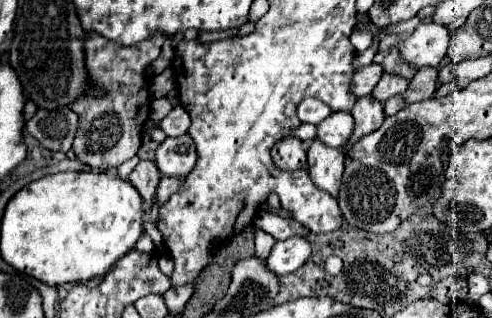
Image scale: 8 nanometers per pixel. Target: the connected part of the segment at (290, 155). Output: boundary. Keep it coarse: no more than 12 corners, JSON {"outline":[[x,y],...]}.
{"outline":[[285,137],[271,149],[281,171],[305,169],[307,153],[299,139]]}

